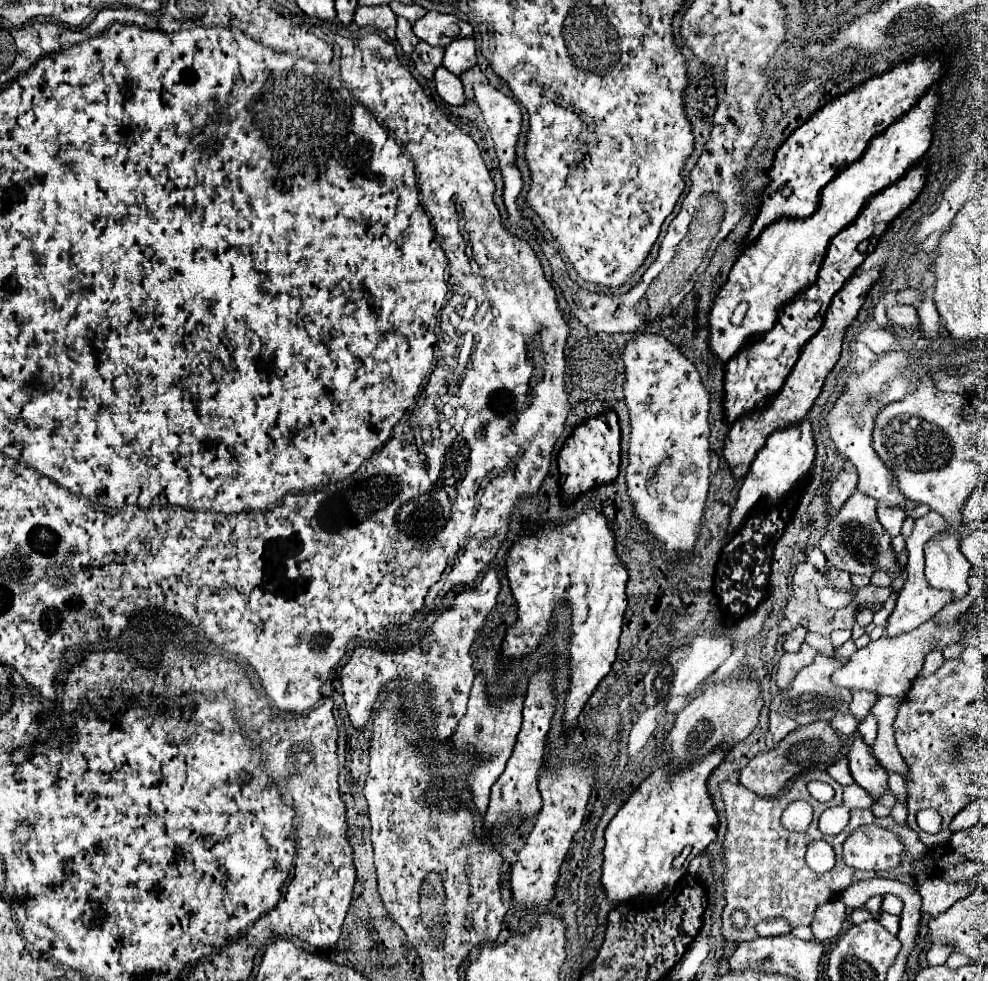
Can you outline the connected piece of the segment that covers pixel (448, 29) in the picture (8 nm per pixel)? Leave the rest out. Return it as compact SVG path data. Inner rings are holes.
M428 12L414 26L414 34L430 46L448 46L452 40L472 36L472 26L452 14Z

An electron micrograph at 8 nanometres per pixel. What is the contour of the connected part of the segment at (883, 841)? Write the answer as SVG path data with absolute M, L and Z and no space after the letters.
M878 825L860 826L844 840L844 862L856 870L892 870L900 866L900 856L906 852L904 842L900 838L893 840L891 831Z

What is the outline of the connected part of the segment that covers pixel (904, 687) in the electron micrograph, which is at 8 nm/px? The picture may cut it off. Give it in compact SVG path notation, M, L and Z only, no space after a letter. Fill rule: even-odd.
M934 620L924 622L920 628L900 634L896 638L880 638L876 642L870 642L866 648L856 650L848 662L838 668L832 674L832 684L848 690L866 690L876 696L898 696L904 698L912 680L918 676L922 664L924 664L924 654L930 648L944 648L946 644L954 644L962 640L962 626L964 620L956 620L954 624L940 628Z

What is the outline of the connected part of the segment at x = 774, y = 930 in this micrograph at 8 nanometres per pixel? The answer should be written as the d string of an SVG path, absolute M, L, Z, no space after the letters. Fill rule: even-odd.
M768 918L756 926L758 936L780 936L792 932L792 926L784 918Z

